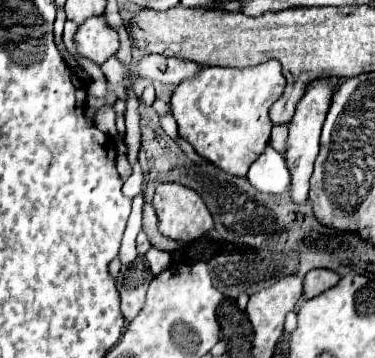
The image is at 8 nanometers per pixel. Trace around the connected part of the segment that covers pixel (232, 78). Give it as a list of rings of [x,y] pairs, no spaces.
[[[275,59],[245,69],[203,67],[195,79],[175,87],[171,115],[177,121],[179,135],[187,139],[203,159],[229,175],[245,177],[259,151],[269,143],[273,127],[269,107],[281,97],[283,89],[285,79]]]

